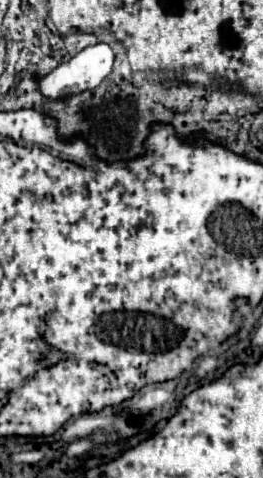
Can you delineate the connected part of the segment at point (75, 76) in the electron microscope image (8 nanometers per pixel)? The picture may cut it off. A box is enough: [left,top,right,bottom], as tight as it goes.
[41,43,113,97]

